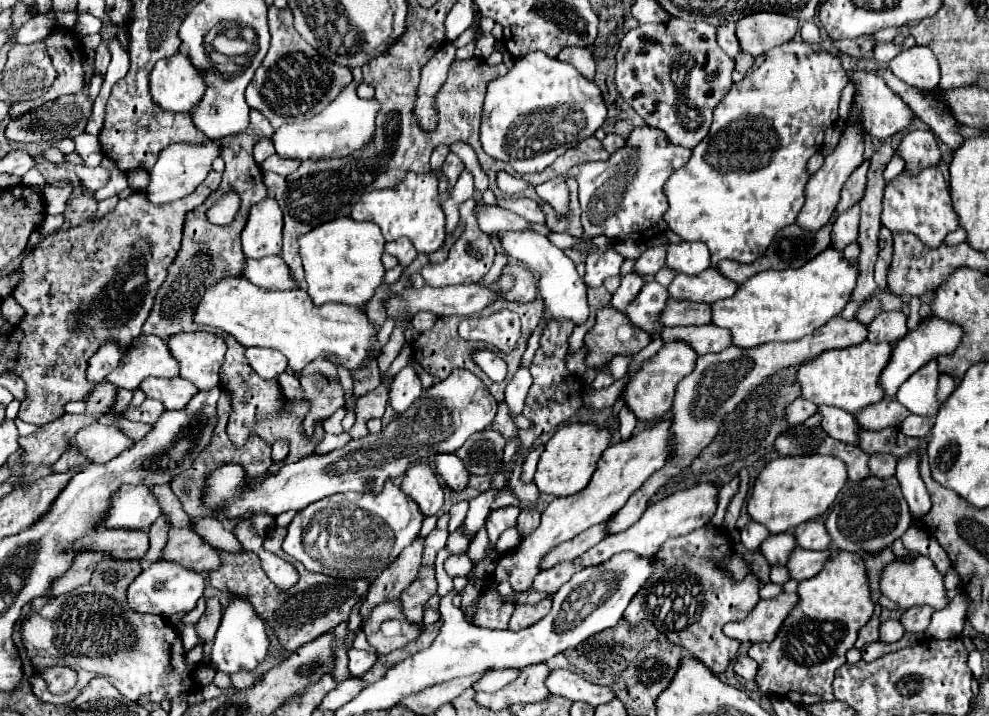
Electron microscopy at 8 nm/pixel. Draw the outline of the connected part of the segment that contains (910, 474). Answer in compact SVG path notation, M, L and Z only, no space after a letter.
M909 454L907 458L901 458L897 462L897 480L901 484L903 496L909 504L909 512L915 524L921 522L921 518L931 510L931 498L929 492L919 476L919 458L917 454Z

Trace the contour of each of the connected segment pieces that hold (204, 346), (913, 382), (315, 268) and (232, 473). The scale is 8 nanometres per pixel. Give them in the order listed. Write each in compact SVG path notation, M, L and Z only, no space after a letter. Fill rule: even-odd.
M187 332L173 334L167 346L179 362L179 376L193 382L199 390L215 388L219 382L219 370L225 360L225 342L211 332Z
M937 360L927 362L925 366L921 366L921 370L917 370L917 374L913 374L913 378L907 378L899 392L897 392L897 400L913 414L919 416L929 416L933 418L937 414Z
M337 218L313 228L299 238L299 254L303 260L307 292L317 306L339 302L349 306L365 306L377 286L383 282L385 268L381 264L383 234L373 222L355 222L353 218Z
M457 368L445 380L439 380L431 388L423 390L423 394L403 414L395 416L379 434L369 432L367 436L351 440L347 446L329 454L313 454L295 464L285 464L277 474L263 476L257 484L245 480L241 466L225 464L217 468L209 476L209 494L205 494L205 502L209 506L221 506L221 510L231 518L241 518L257 512L279 516L289 508L303 510L305 506L337 492L353 490L379 494L383 484L401 476L409 464L433 458L433 454L455 452L471 434L489 428L495 412L497 402L485 384L469 370ZM333 466L337 466L337 472L331 472Z

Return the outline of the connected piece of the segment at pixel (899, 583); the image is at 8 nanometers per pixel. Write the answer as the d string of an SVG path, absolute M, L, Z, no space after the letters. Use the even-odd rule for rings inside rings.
M915 556L911 562L905 560L893 560L891 564L887 564L881 572L881 580L879 580L879 590L883 596L887 596L889 600L893 600L901 610L907 610L911 606L923 606L929 604L935 610L945 608L949 602L945 598L945 586L943 586L943 576L937 574L933 562L925 556Z

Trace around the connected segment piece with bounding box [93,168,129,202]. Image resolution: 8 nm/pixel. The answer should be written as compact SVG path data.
M111 170L109 172L109 182L103 186L103 188L99 188L93 196L95 196L95 200L97 202L101 202L101 200L105 200L105 198L111 198L111 196L115 196L115 194L119 194L121 190L125 190L129 184L127 184L127 178L125 178L125 174L121 172L121 170Z

